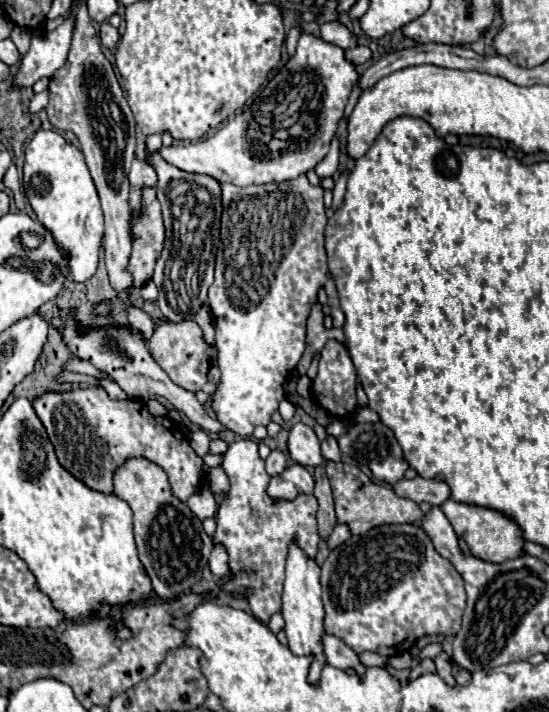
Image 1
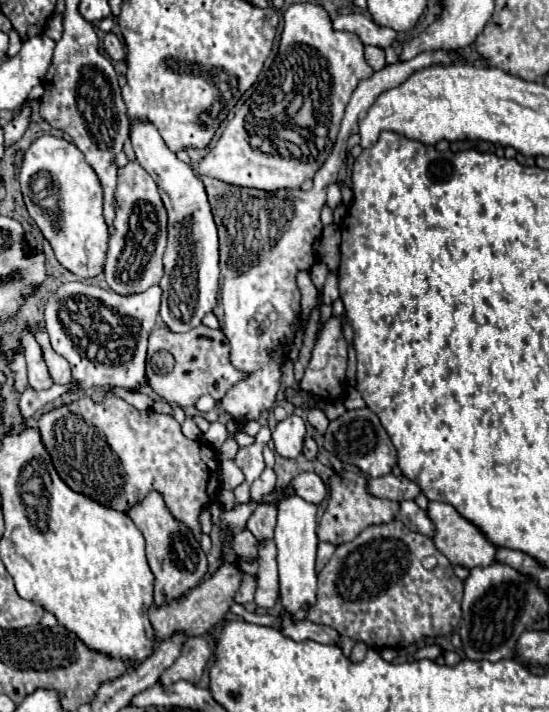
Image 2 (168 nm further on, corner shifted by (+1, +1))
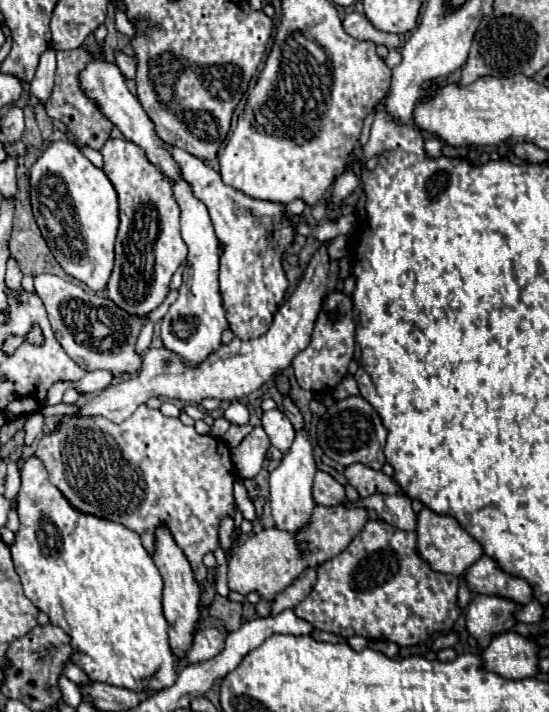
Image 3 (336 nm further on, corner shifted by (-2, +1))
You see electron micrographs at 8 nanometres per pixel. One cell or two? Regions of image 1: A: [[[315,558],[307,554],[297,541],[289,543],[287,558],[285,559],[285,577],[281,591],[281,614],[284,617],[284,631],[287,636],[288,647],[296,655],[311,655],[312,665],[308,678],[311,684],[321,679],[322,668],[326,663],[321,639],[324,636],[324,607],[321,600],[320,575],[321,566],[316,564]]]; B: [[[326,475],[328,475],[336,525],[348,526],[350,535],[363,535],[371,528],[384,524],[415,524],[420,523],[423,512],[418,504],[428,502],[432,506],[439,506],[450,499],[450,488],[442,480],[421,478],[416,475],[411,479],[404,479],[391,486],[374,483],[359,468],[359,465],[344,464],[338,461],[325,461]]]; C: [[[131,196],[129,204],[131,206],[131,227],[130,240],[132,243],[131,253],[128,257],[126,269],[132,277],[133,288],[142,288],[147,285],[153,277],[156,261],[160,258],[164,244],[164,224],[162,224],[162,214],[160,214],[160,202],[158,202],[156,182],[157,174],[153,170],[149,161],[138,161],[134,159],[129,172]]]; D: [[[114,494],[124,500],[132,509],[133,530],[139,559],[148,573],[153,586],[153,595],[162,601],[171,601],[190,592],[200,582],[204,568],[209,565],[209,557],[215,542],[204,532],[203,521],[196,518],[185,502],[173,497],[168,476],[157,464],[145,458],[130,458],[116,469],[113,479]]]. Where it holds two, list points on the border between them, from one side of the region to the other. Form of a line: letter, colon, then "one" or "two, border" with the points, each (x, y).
A: one
B: two, border (391, 486), (394, 493), (401, 497), (412, 499), (417, 504)
C: two, border (154, 187), (145, 186), (140, 191), (139, 212), (132, 220)
D: one

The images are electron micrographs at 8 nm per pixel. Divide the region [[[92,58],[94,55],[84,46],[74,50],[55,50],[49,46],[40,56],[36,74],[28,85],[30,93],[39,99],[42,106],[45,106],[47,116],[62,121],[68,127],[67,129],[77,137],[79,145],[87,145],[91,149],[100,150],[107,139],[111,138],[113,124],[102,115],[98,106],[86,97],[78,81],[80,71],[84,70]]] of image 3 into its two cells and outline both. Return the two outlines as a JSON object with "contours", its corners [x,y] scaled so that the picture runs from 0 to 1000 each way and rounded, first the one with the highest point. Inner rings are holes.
{"contours":[[[[89,65],[69,87],[66,96],[66,104],[58,114],[51,115],[53,126],[66,139],[71,139],[77,149],[82,149],[84,143],[97,128],[100,118],[100,100],[104,96],[104,70]]],[[[153,65],[135,70],[104,70],[104,96],[100,100],[100,118],[97,128],[82,146],[82,159],[95,167],[113,170],[122,181],[140,192],[144,204],[164,205],[166,209],[182,211],[186,204],[200,195],[206,174],[186,162],[179,149],[164,142],[149,128],[142,114],[146,100],[151,100],[162,86],[171,81]]]]}

